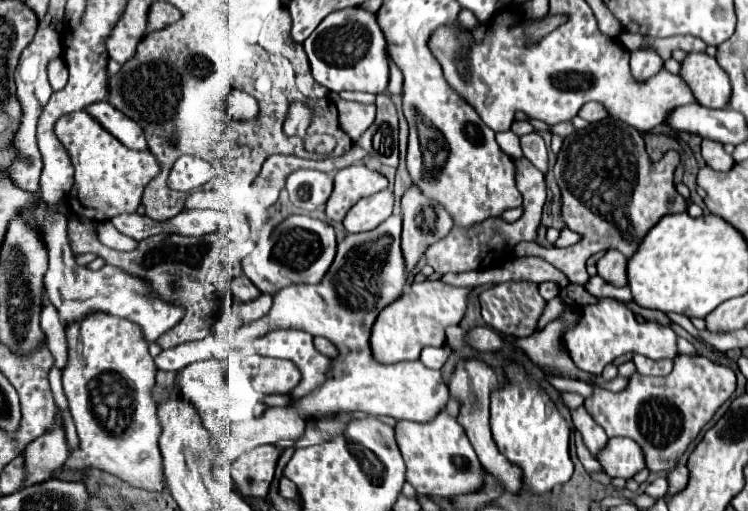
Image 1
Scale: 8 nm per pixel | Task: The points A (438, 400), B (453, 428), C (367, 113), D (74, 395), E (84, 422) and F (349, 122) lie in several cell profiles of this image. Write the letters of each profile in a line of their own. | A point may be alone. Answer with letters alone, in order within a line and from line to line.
A
B
C F
D E

